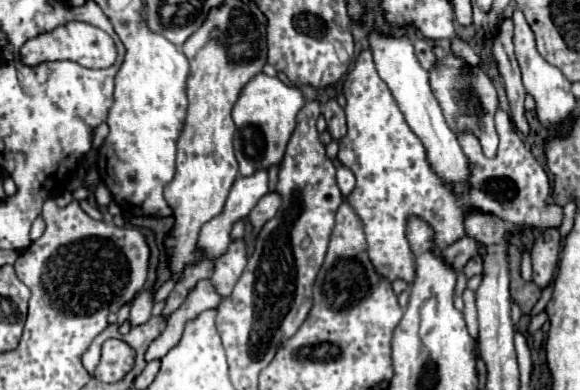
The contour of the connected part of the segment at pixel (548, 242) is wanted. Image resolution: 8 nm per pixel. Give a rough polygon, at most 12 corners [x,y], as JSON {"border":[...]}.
{"border":[[546,229],[532,249],[534,283],[544,289],[558,261],[560,233]]}

